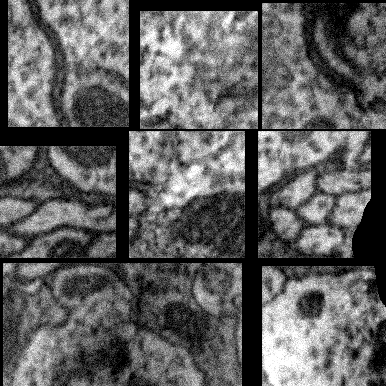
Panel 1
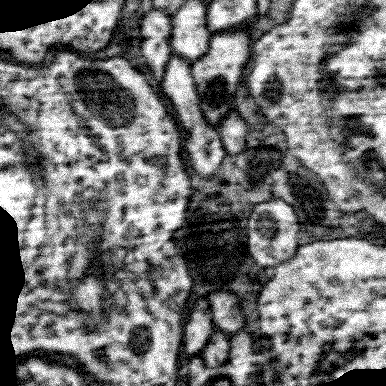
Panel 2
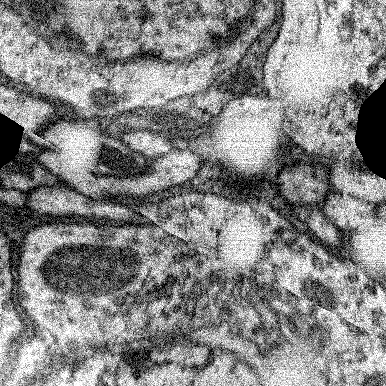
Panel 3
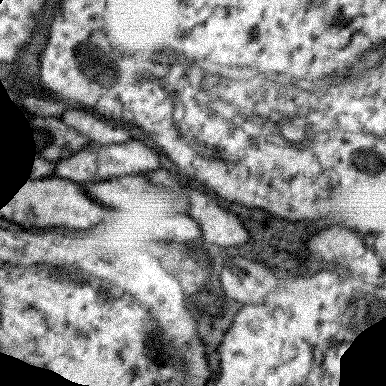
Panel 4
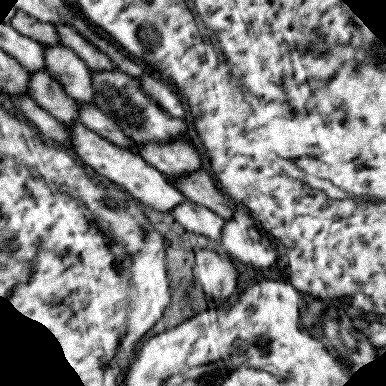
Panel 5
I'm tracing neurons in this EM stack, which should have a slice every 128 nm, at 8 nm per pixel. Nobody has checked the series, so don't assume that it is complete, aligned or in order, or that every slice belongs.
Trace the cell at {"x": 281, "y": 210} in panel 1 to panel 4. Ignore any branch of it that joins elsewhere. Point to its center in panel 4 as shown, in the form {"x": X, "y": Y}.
{"x": 343, "y": 247}

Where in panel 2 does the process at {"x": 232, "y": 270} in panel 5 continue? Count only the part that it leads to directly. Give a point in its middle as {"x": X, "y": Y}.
{"x": 273, "y": 230}

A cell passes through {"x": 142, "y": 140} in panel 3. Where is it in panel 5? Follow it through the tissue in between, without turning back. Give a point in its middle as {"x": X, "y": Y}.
{"x": 194, "y": 218}

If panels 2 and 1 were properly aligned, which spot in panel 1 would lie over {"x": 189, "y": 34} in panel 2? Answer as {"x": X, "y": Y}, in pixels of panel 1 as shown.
{"x": 25, "y": 229}

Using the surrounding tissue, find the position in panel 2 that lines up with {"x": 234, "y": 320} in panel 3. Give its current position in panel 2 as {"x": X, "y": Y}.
{"x": 79, "y": 242}

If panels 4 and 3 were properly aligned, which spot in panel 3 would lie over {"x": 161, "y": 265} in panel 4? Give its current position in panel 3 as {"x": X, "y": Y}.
{"x": 176, "y": 110}

